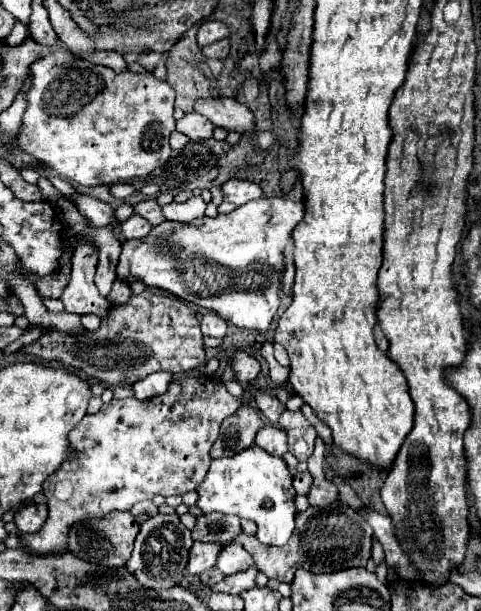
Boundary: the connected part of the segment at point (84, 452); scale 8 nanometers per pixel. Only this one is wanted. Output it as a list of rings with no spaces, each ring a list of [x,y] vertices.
[[[198,375],[198,377],[184,377],[180,381],[172,381],[168,385],[168,391],[162,393],[162,395],[156,395],[156,397],[150,397],[150,399],[136,399],[136,397],[130,397],[130,399],[112,399],[110,403],[102,405],[102,409],[94,415],[84,415],[84,419],[68,433],[68,441],[70,441],[70,447],[76,451],[76,457],[70,457],[66,459],[46,481],[44,481],[44,495],[46,495],[46,503],[50,507],[50,513],[48,513],[48,519],[46,523],[42,525],[40,531],[32,533],[32,535],[24,535],[24,533],[18,533],[20,539],[24,539],[24,547],[28,547],[28,551],[32,551],[34,555],[40,555],[40,557],[52,557],[52,551],[56,551],[56,555],[64,555],[68,553],[68,531],[72,527],[72,523],[80,523],[84,519],[94,519],[94,517],[104,517],[108,513],[112,513],[114,509],[116,511],[130,511],[132,505],[140,503],[140,501],[146,501],[146,499],[154,499],[156,495],[162,495],[162,497],[170,497],[170,495],[184,495],[184,493],[190,493],[190,491],[198,491],[200,483],[204,483],[204,475],[210,467],[210,449],[218,437],[218,429],[220,429],[220,423],[236,413],[236,409],[242,405],[240,399],[232,397],[226,387],[220,383],[220,381],[214,381],[212,377],[204,377],[204,375]]]

